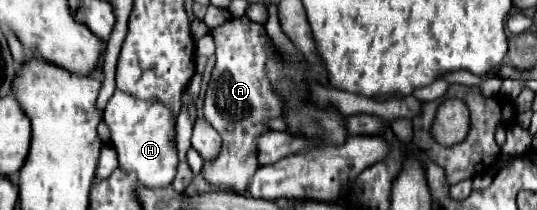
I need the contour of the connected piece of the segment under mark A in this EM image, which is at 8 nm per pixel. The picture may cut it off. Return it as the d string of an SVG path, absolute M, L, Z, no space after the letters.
M236 17L212 31L216 43L216 67L206 91L204 117L222 135L224 151L216 161L206 161L202 175L208 183L244 193L252 175L260 167L256 139L270 131L266 121L282 115L282 101L274 93L266 75L266 61L276 53L268 41L266 29L248 17Z

